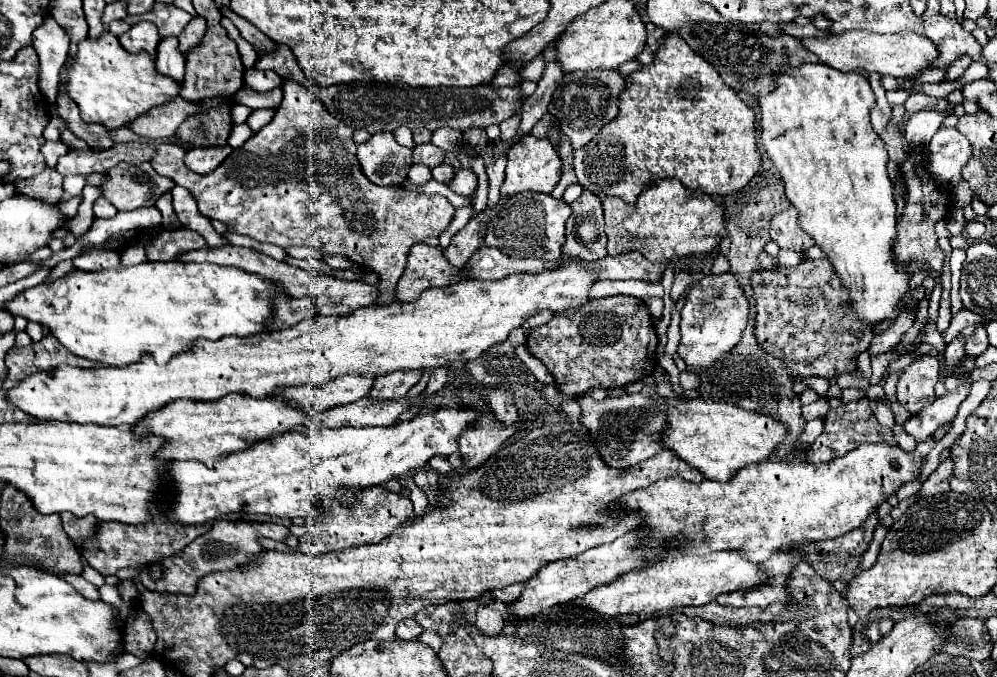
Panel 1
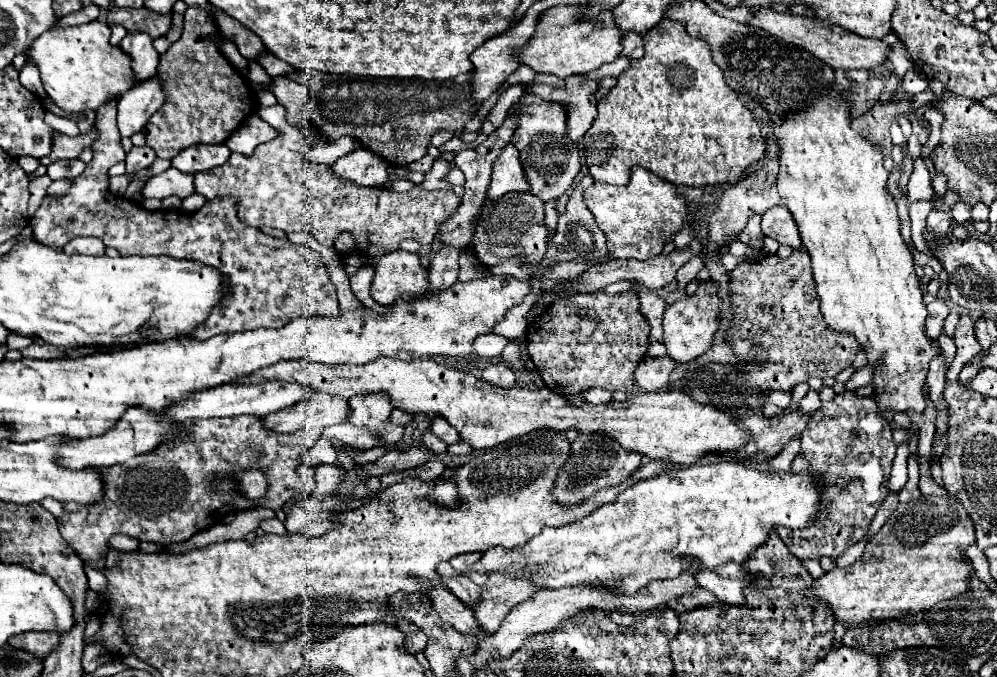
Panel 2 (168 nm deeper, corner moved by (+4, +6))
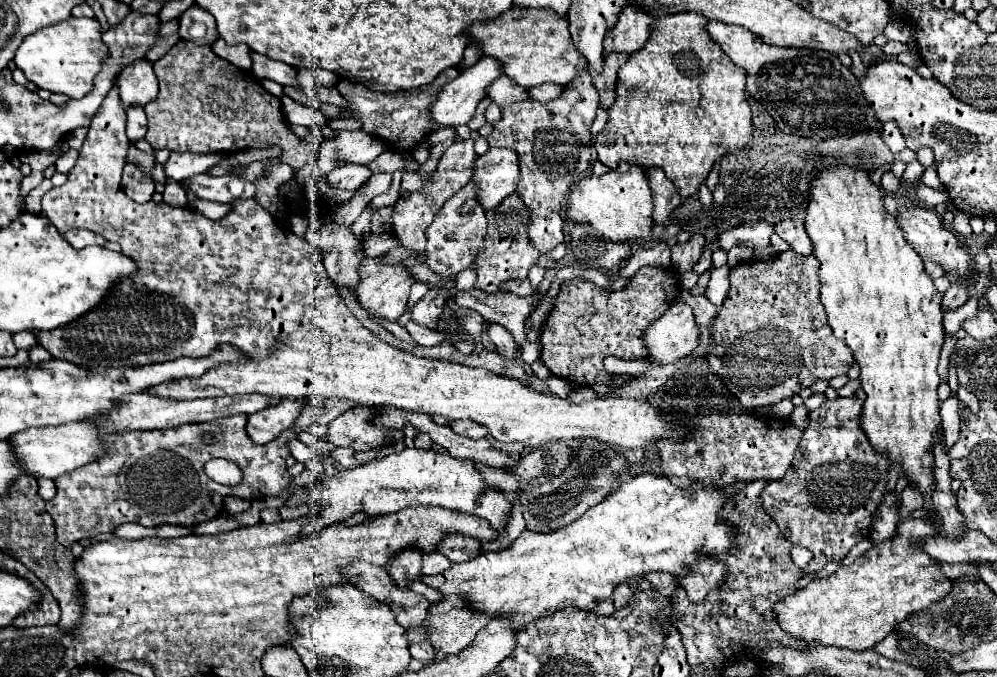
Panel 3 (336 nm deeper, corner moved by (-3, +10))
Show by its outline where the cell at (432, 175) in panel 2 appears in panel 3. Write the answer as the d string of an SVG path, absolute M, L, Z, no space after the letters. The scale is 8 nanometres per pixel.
M403 172L401 176L401 188L407 192L415 192L417 188L421 188L427 180L421 180L421 176L417 172Z

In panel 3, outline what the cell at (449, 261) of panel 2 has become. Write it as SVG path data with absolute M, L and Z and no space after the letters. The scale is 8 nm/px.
M437 288L437 290L427 290L427 294L413 306L413 322L437 330L439 316L443 314L443 306L447 302L447 290Z

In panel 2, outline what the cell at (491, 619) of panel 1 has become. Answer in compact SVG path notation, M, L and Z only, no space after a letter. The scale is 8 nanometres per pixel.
M444 562L438 566L440 578L444 580L446 588L460 598L468 608L472 608L472 604L480 602L480 586L476 586L468 576L456 574L456 570L450 566L450 562Z

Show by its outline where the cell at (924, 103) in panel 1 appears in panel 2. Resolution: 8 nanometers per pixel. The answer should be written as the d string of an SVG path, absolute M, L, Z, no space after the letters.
M878 100L872 110L866 110L858 118L854 118L852 128L862 134L868 132L868 136L872 136L872 140L876 140L876 144L882 146L884 156L888 156L892 150L888 128L892 122L896 122L898 116L904 116L910 106L912 106L912 100L900 100L900 102L880 102Z

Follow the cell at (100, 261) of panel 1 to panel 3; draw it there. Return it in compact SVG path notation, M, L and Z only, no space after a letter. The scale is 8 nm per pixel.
M69 230L63 234L63 238L73 246L73 248L85 248L85 246L91 246L91 244L97 244L97 246L103 246L105 244L105 238L95 234L95 232L89 232L89 230Z

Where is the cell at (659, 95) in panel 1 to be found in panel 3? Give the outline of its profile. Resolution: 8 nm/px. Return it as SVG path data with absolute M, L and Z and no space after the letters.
M681 12L665 16L651 24L651 36L647 44L629 56L627 64L619 68L615 86L615 104L609 110L605 128L595 136L595 150L599 160L607 168L615 168L619 162L631 162L635 166L661 166L665 176L679 188L679 196L687 198L695 194L701 182L713 168L713 162L727 152L741 150L753 134L751 108L747 104L745 78L747 72L735 66L731 58L711 40L707 32L707 18L695 12Z

